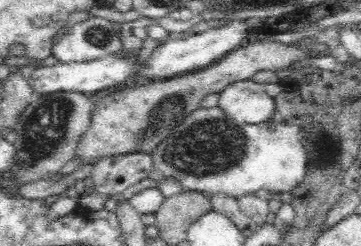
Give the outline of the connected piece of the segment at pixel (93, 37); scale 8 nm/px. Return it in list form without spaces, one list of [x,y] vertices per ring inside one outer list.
[[[91,16],[67,29],[64,37],[52,44],[52,55],[59,62],[89,62],[123,48],[118,36],[118,25]]]

